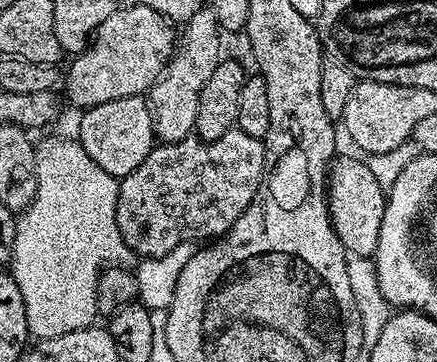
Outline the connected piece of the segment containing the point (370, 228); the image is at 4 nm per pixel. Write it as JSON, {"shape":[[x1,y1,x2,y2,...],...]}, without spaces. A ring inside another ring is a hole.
{"shape":[[339,155,331,163,327,173,327,202,334,231,340,238,340,242,344,244,347,253,353,257,373,257,379,244,380,224,383,223,386,207,386,190,380,186,363,159]]}

